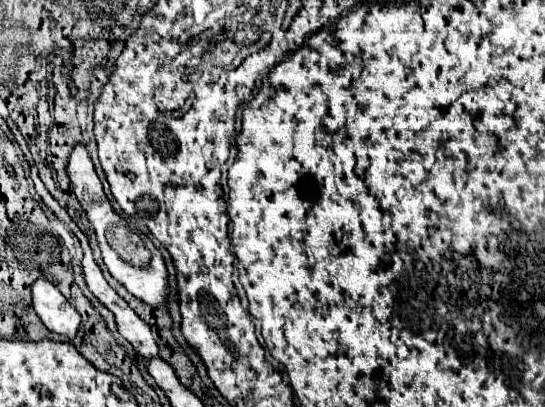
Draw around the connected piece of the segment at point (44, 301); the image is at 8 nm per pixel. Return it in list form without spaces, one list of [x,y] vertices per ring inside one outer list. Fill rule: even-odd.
[[[40,277],[32,283],[32,305],[40,321],[58,335],[74,337],[80,327],[78,311],[66,301],[54,283]]]

